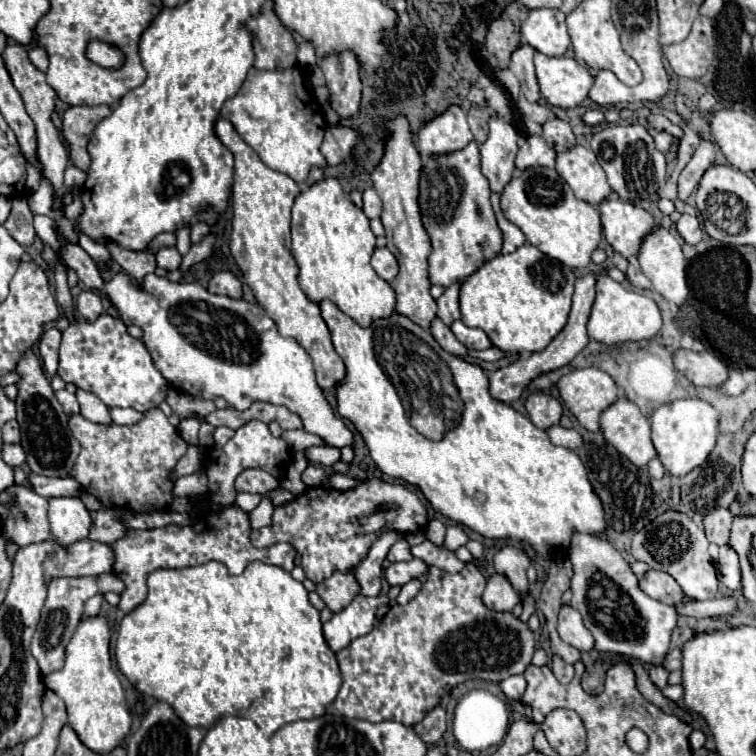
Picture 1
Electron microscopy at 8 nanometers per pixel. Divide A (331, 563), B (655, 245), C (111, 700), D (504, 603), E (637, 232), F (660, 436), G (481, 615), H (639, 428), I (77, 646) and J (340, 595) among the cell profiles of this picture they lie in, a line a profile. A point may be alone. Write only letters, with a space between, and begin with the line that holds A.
A
B
C I
D
E
F
G
H
J

